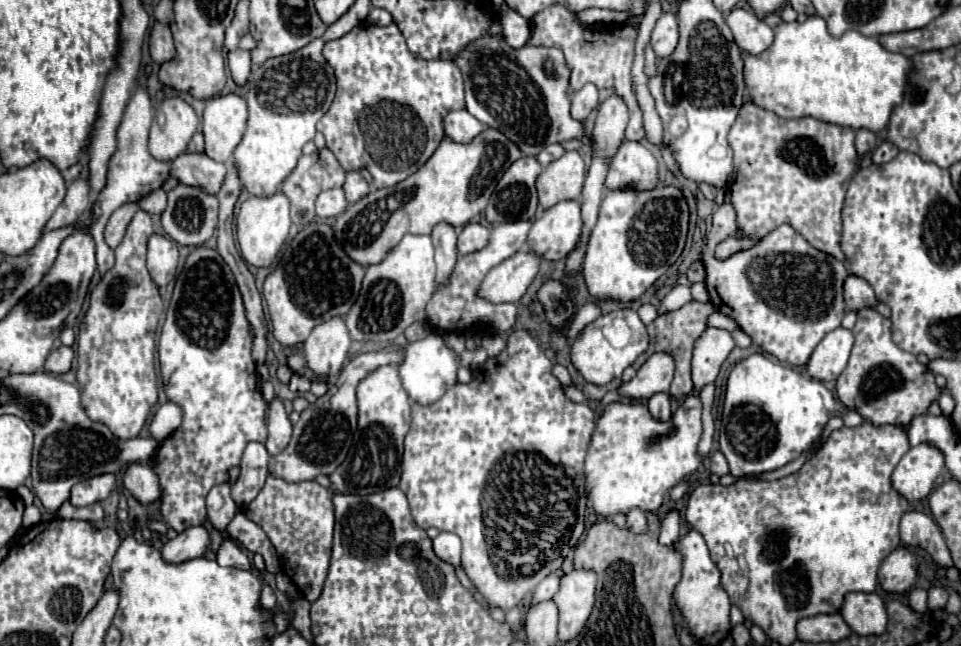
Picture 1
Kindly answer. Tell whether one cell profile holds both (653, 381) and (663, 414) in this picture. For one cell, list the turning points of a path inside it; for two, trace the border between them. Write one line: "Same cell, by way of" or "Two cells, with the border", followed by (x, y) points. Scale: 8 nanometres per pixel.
Two cells, with the border (646, 401), (656, 393), (669, 392)

